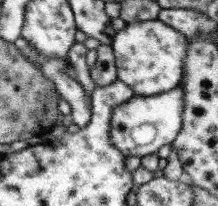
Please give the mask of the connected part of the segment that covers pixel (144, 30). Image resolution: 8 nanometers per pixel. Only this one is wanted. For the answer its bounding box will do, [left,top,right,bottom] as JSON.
[110,20,188,97]

